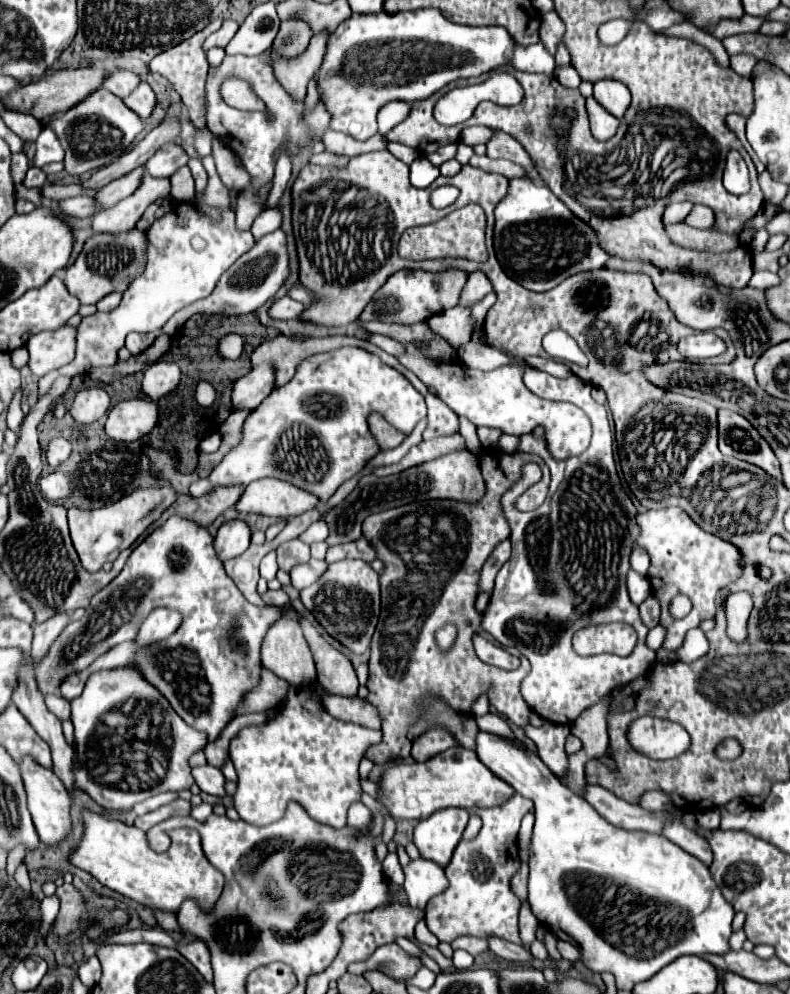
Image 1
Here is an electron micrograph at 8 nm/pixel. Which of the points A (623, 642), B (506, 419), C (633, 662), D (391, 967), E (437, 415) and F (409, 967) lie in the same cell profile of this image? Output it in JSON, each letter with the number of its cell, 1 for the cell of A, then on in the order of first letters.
{"A":1,"B":2,"C":3,"D":4,"E":5,"F":4}

